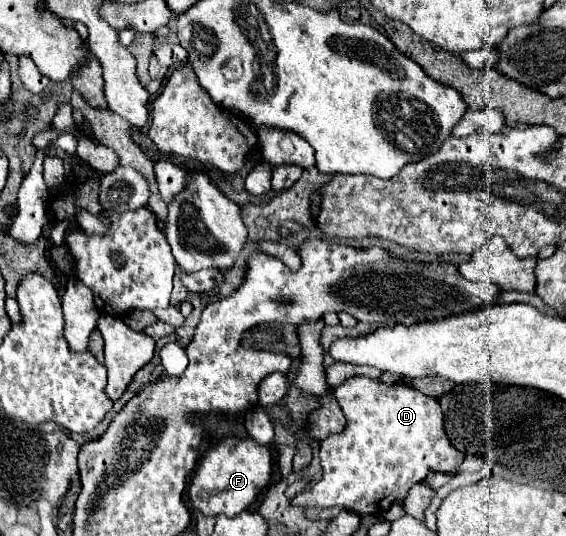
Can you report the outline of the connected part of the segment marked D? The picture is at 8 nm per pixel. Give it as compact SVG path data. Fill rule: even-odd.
M354 375L348 377L342 385L334 389L334 397L346 417L346 425L340 433L332 433L320 441L320 463L324 469L324 477L312 485L312 489L296 495L292 505L298 507L318 507L328 509L340 505L358 515L368 513L386 513L394 503L402 503L408 495L408 489L420 483L430 473L446 473L456 475L464 461L464 453L460 453L446 437L444 431L444 415L440 403L410 385L382 385L374 379Z

